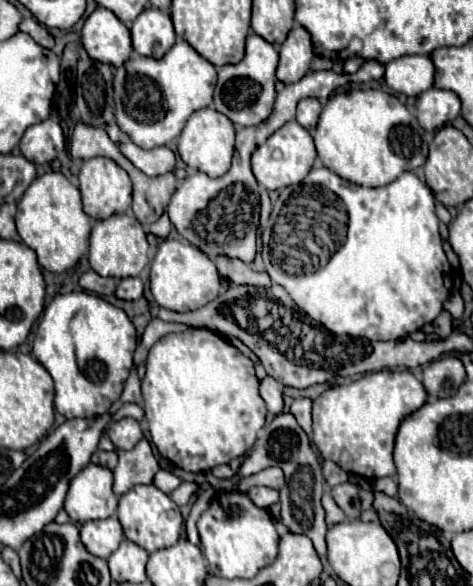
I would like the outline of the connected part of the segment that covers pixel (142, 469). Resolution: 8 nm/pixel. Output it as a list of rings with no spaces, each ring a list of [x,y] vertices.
[[[142,439],[132,451],[116,451],[120,461],[114,469],[114,493],[124,495],[130,487],[144,483],[150,485],[158,467],[158,461],[152,455],[150,443]]]

